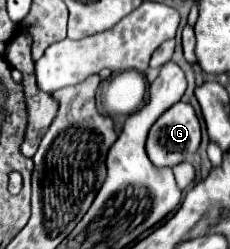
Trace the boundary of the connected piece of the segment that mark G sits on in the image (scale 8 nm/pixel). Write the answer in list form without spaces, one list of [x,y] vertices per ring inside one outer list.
[[[178,102],[170,110],[166,110],[156,124],[152,126],[148,140],[146,140],[146,152],[148,158],[158,166],[158,168],[172,168],[180,162],[184,162],[190,154],[196,154],[200,146],[200,122],[196,118],[196,112],[190,104]]]

